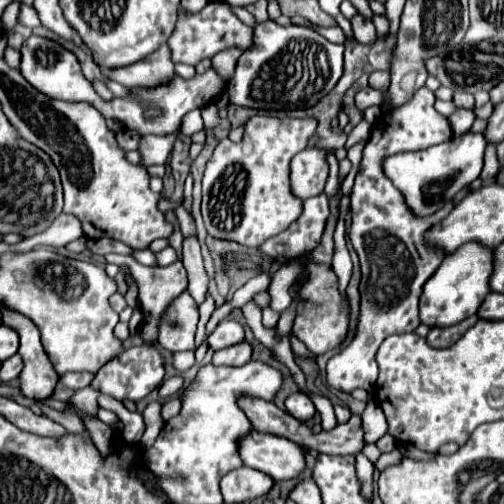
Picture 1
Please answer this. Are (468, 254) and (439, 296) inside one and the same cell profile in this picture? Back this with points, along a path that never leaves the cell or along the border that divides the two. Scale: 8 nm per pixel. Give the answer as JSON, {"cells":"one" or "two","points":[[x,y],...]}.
{"cells":"one","points":[[441,292]]}

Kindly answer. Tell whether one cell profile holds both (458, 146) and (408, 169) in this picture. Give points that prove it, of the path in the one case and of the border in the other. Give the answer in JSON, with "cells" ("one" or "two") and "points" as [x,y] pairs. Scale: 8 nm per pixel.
{"cells":"one","points":[[410,169]]}

